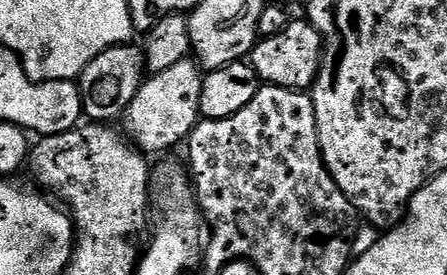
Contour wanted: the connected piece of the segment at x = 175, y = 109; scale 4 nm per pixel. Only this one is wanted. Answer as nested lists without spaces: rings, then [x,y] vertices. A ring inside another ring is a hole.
[[[192,58],[163,69],[163,73],[149,75],[142,83],[135,101],[126,109],[123,116],[123,131],[134,147],[146,156],[154,157],[160,151],[169,151],[188,140],[197,128],[201,113],[201,94],[203,93],[203,71]]]

